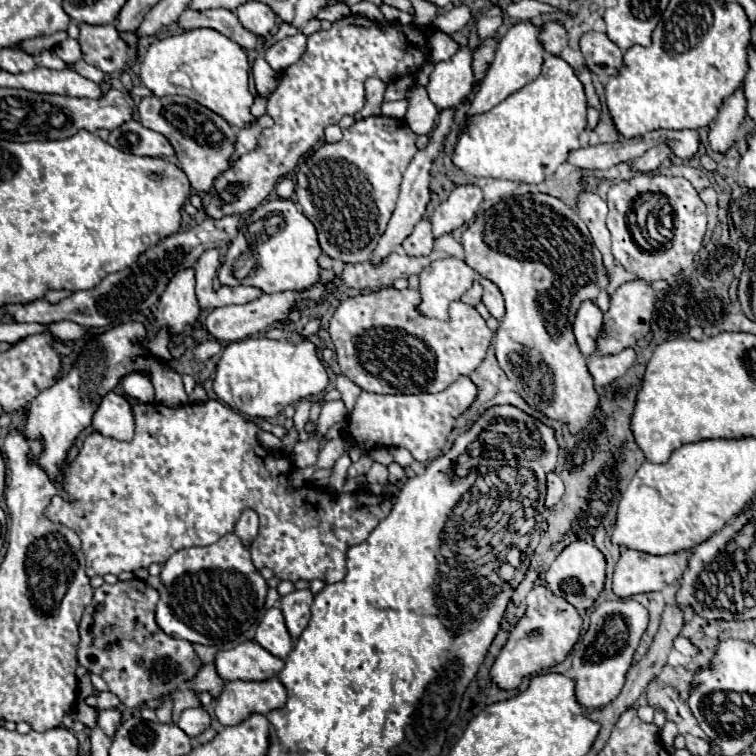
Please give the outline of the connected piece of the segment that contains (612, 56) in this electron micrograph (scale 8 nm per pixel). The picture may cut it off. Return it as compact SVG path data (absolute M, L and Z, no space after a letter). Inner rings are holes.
M588 31L586 35L582 35L580 51L584 53L588 69L602 79L616 75L622 67L624 51L618 45L614 45L606 33Z

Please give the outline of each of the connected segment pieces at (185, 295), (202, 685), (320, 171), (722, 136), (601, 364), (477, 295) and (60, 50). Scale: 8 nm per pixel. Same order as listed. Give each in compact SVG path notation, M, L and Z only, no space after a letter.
M194 267L180 269L166 285L158 303L158 323L180 333L186 325L192 325L200 315L194 295Z
M202 665L202 669L198 671L196 679L194 679L194 689L204 693L204 691L210 691L214 695L214 699L220 695L222 691L222 679L220 675L214 671L214 665Z
M368 117L344 129L340 143L324 143L296 173L296 203L314 223L320 247L332 259L364 263L376 249L396 207L402 175L416 155L418 135L406 121Z
M738 89L734 95L730 95L730 99L722 101L714 127L708 133L710 149L716 153L726 153L730 147L734 147L744 117L746 117L746 99L742 95L742 89Z
M624 349L616 355L606 355L606 357L594 353L590 357L588 371L594 377L594 385L604 387L604 385L610 385L612 381L616 381L618 377L622 377L634 361L636 361L634 349Z
M476 281L476 283L474 283L474 285L460 297L460 301L468 303L468 305L478 305L480 299L482 299L482 287L480 287L478 281Z
M64 39L56 49L54 49L54 53L62 59L62 61L66 61L68 65L74 65L76 61L80 61L82 59L82 51L80 51L80 43L76 41L76 39Z

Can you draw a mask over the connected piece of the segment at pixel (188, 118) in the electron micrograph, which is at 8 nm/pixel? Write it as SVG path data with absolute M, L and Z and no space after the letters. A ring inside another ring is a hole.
M148 95L142 97L136 113L138 113L138 121L144 127L162 133L172 143L180 167L184 169L196 193L208 193L212 189L214 177L218 177L230 167L228 157L234 153L236 131L228 125L226 119L222 119L218 113L210 111L208 107L182 95L170 95L170 97Z

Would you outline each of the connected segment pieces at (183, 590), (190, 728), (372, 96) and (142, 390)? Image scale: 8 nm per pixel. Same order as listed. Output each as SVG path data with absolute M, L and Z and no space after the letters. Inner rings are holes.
M234 533L224 535L222 539L206 547L186 547L186 549L176 551L164 563L160 579L168 591L168 597L162 597L162 599L168 599L168 601L158 601L156 623L162 627L164 633L176 639L224 647L226 643L236 641L244 631L248 631L250 625L256 623L264 613L264 597L268 591L266 579L252 565L248 547L244 547L242 541Z
M194 707L194 709L186 709L178 721L178 727L190 735L192 739L198 737L204 729L210 727L210 715L204 707Z
M368 79L366 81L366 101L380 101L384 97L386 83L380 79Z
M134 373L134 375L124 377L122 387L124 387L124 393L128 397L132 397L140 403L152 403L154 401L154 387L152 387L150 379L142 373Z

